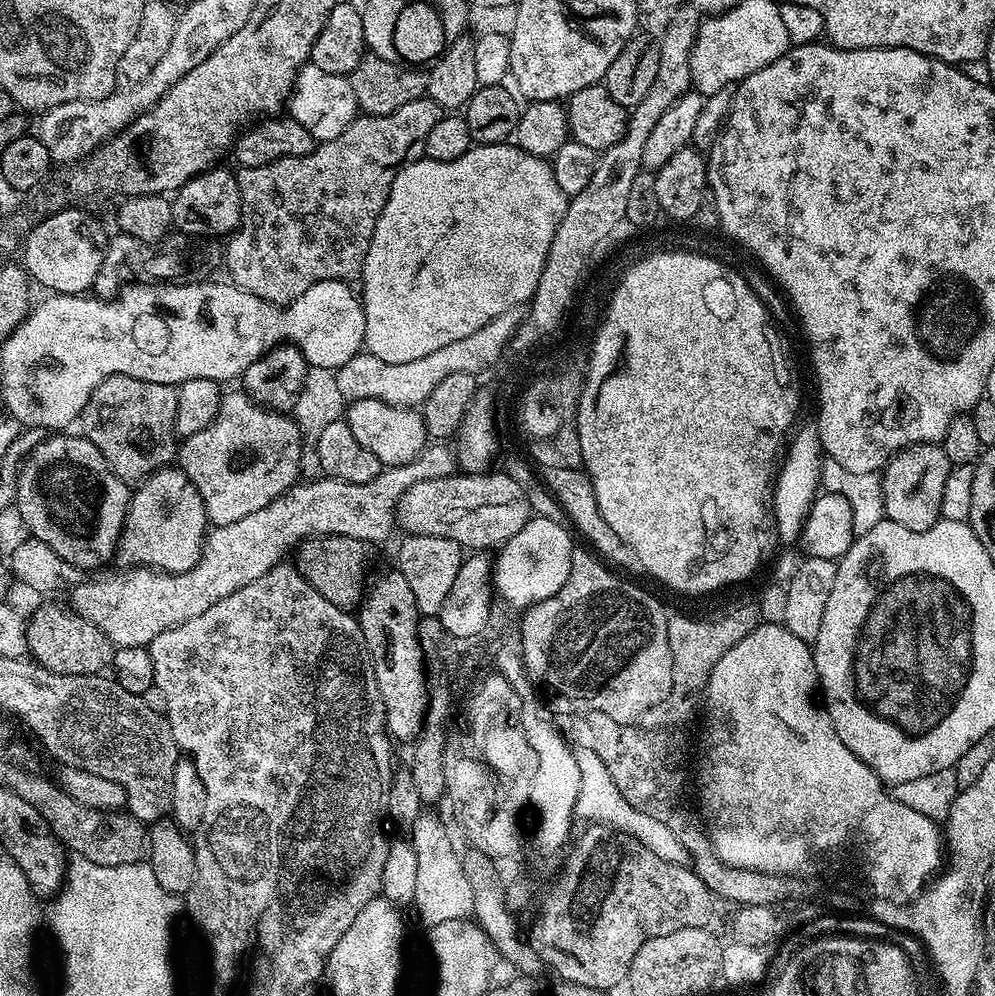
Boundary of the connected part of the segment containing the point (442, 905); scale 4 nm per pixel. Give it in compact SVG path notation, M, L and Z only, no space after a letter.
M432 810L421 811L421 814L410 824L413 829L410 843L418 854L418 880L416 890L416 908L431 926L447 919L462 919L473 911L475 898L472 896L471 884L464 872L462 856L452 849L450 841L444 837L444 824L432 813Z

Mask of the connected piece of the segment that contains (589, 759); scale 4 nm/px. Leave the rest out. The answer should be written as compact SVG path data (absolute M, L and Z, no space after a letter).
M587 746L577 747L575 749L576 765L580 775L580 785L578 786L578 798L576 799L575 815L580 816L584 822L592 824L605 824L608 828L613 828L619 832L625 832L628 836L633 836L650 854L658 854L662 862L671 864L687 865L690 857L686 846L676 837L676 828L666 826L666 822L658 822L658 818L650 818L650 814L642 814L626 798L622 798L622 790L614 786L614 778L610 778L610 770L606 770L606 762L598 758L598 754L593 748Z

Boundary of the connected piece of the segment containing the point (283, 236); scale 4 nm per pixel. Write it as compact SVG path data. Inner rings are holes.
M425 94L419 96L414 102L406 102L406 106L401 106L399 110L394 110L394 114L382 114L381 116L357 115L356 119L350 122L350 126L346 126L346 130L342 130L342 134L338 134L338 138L330 138L317 143L312 152L305 156L287 156L286 158L278 158L266 166L240 168L236 172L236 181L242 198L242 214L240 215L240 225L236 227L236 231L231 233L226 240L227 279L235 284L236 287L242 289L243 292L249 292L266 302L281 306L294 302L294 298L306 294L306 290L310 290L310 286L314 286L320 280L355 281L359 277L361 270L364 269L366 250L370 250L370 242L374 238L376 219L382 214L382 210L386 206L386 198L394 178L400 173L400 169L405 164L411 164L412 161L419 160L424 156L426 134L430 134L430 129L434 126L434 122L441 120L444 115L446 115L445 109L441 108L438 102L434 102Z

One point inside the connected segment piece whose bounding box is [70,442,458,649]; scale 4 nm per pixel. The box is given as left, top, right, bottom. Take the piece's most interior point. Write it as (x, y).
(130, 608)

